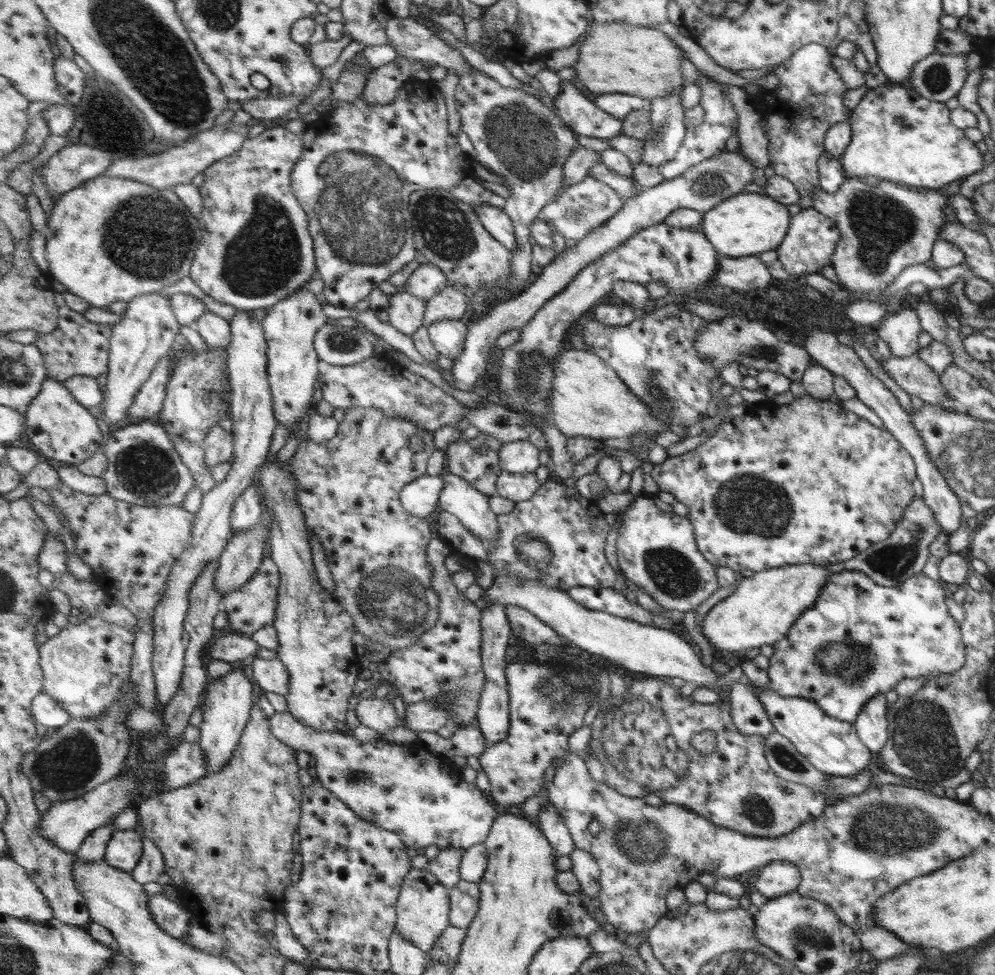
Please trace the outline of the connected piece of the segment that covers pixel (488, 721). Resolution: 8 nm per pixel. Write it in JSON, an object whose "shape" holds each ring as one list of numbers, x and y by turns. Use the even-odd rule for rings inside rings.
{"shape":[[491,604,482,612,482,660,487,682,480,698,477,720,488,742,497,744,503,742,510,732,510,692,507,685,507,660,505,660,505,656,507,656,507,646,509,646,512,627,504,605]]}

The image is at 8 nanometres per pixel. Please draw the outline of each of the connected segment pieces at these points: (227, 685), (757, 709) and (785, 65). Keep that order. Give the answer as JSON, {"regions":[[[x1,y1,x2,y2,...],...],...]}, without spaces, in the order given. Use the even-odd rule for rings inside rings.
{"regions":[[[249,662,232,664,234,668,218,680,211,680,206,690,202,712,204,719,200,724,200,745,208,758,208,774,217,774,227,766,238,749,254,708,255,682,250,675]],[[740,680,733,683,726,703,731,705,735,728,743,734,759,734,764,737,774,731,763,705,755,696,754,687,749,683,740,683]],[[815,43,800,46,791,53,791,58,778,64,771,73,779,79,777,87,767,90,763,95,755,95,759,109,767,110,761,114,767,119,767,133,764,134,767,138,767,158,775,175,793,184,798,194,796,204,804,209,811,206,814,192,821,191,815,163,823,150,827,128,835,123,849,121,850,110,841,103,846,86,830,64,826,47]]]}

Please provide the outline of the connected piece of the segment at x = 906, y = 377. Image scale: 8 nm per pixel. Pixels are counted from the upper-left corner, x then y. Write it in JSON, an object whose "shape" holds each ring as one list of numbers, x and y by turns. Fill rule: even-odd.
{"shape":[[916,353,905,358,881,358,877,361,885,374,908,395,917,396,927,404,955,411,955,401,944,393,938,376]]}

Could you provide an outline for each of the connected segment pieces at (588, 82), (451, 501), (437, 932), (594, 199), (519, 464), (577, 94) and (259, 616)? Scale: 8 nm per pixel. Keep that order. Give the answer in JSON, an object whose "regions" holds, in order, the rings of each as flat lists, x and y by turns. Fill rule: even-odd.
{"regions":[[[616,20,615,22,596,22,593,21,591,23,592,30,589,30,586,35,586,40,584,40,583,45,579,48,579,59,578,62,573,66,573,69,577,73,577,78,579,78,581,84,583,84,584,88,591,91,593,94,603,95,607,93,619,93,619,94,627,94,635,97,640,97,647,100,657,99,659,97,667,97,674,88,678,88,679,86,684,86,687,82,685,82,685,78,683,78,683,74,681,74,681,62,683,62,683,50,673,42,667,34,663,33,661,29,656,28,647,28,646,26,635,26,628,22,628,20]],[[448,470,441,474,446,485,440,496,439,509,457,516,489,550,500,536,498,514,491,510,490,497,458,474]],[[411,868,406,881,402,884,397,909,396,932,408,938,426,954,432,952,445,930,452,925,450,890,428,868,425,870]],[[589,176,575,186,567,186,557,199,551,201,538,218,548,222,552,230,559,232,565,239,582,242,595,229,605,226,624,207,624,201,613,187,597,178]],[[529,441,505,443,499,451,502,470,511,473,534,473,541,466,539,451,540,448]],[[562,79,559,98,554,100,558,116,575,133,596,139,625,135,623,120,601,110,569,79]],[[265,559,260,570,247,582,247,586,227,594,227,598,223,600,231,629,237,633,251,635,267,625,273,625,277,620,280,584,282,584,281,570,273,560]]]}

